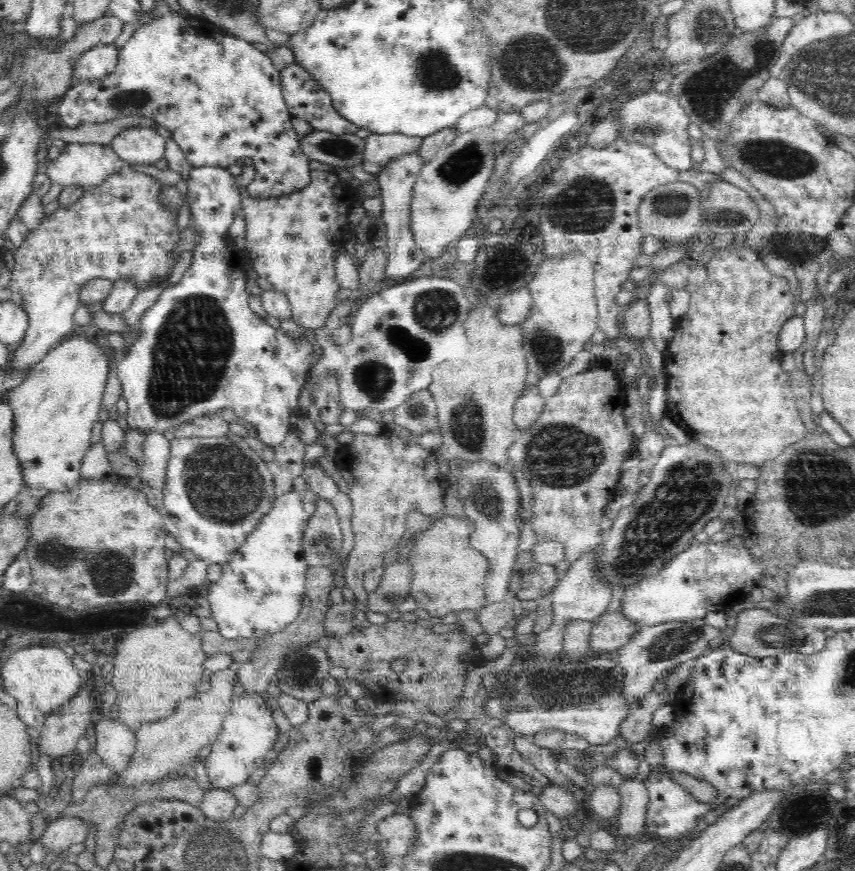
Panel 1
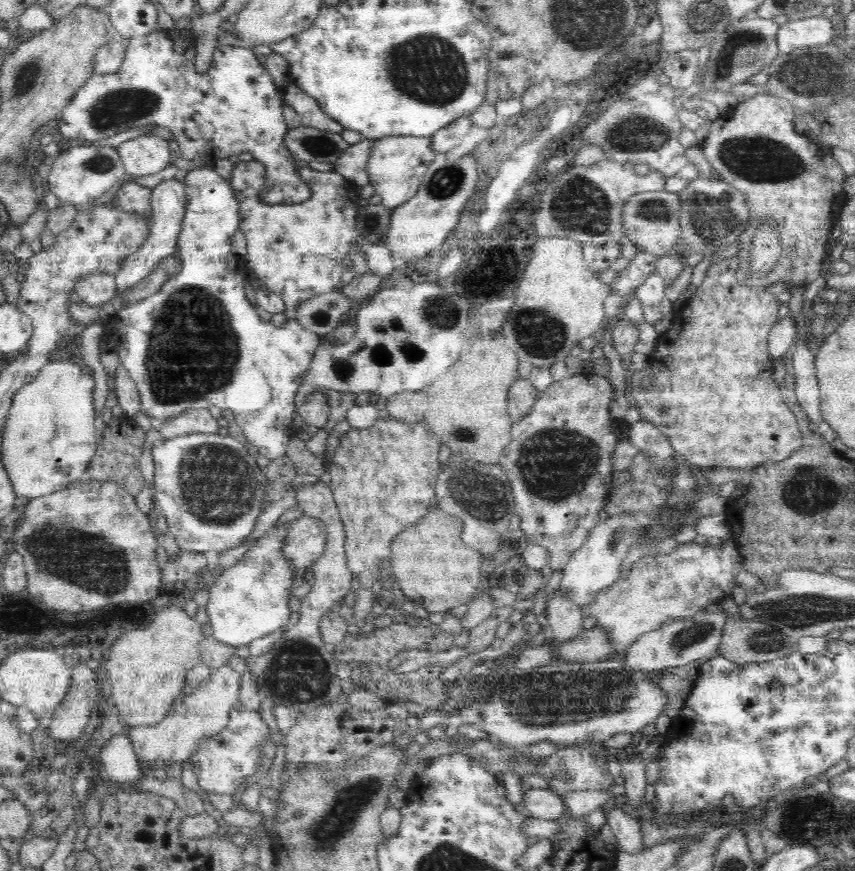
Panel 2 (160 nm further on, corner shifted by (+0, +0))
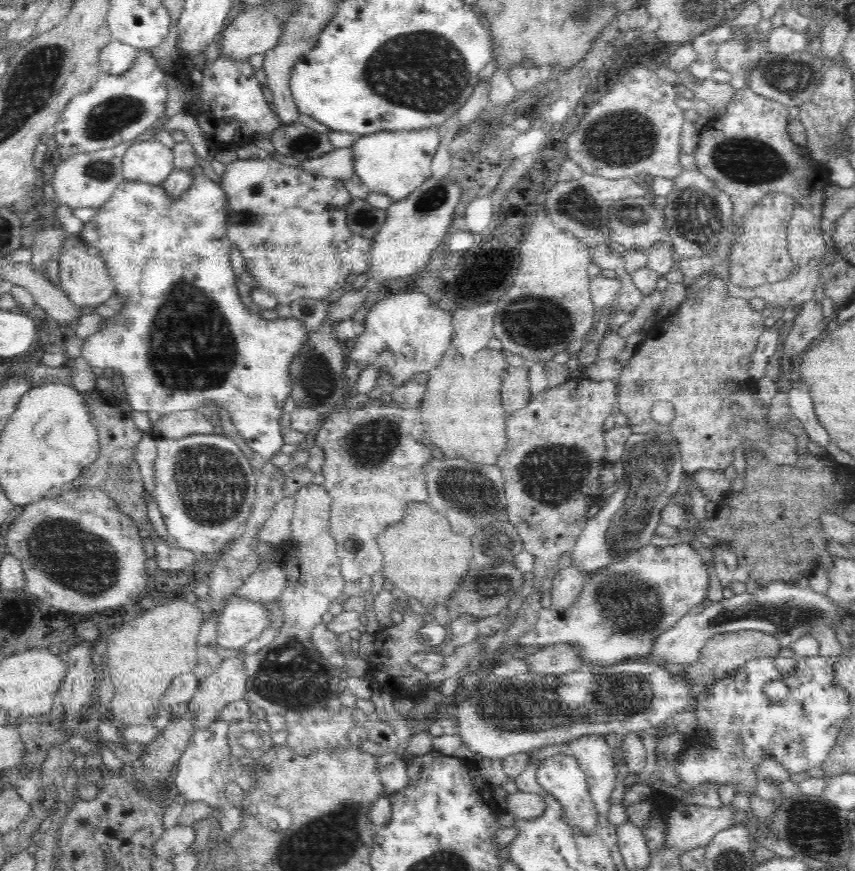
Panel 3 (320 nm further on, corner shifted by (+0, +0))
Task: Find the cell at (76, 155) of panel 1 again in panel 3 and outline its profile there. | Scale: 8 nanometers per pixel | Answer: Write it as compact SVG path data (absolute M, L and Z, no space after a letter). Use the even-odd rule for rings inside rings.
M126 142L116 145L114 148L82 152L82 154L57 161L52 182L56 203L65 204L72 209L86 207L98 209L104 202L108 202L118 185L125 180L122 163L125 150L130 145L131 142Z

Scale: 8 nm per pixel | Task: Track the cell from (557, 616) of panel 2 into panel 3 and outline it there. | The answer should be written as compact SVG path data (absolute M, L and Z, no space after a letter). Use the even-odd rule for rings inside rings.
M572 564L560 569L553 577L549 605L564 612L580 596L586 579L584 573Z

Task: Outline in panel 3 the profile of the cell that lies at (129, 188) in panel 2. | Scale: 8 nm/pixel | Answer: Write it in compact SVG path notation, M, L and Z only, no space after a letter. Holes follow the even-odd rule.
M196 175L192 186L183 192L176 200L171 202L168 198L168 191L161 185L138 182L136 180L124 180L114 191L108 202L104 202L98 209L99 211L90 221L84 224L80 239L85 241L103 260L107 266L108 273L115 283L115 295L120 295L126 304L122 306L120 312L115 316L104 318L103 326L92 334L90 338L84 340L81 356L97 372L104 368L117 368L123 376L125 385L125 396L127 396L126 407L130 412L157 412L159 415L174 413L174 410L184 410L184 402L192 402L192 394L184 394L186 390L202 389L206 390L204 400L210 404L214 410L224 409L238 432L244 438L246 444L252 448L253 452L260 454L264 460L270 460L278 452L287 450L282 440L282 427L280 418L284 412L284 401L290 399L291 384L289 379L289 366L291 360L300 352L308 340L308 328L305 324L294 317L277 318L276 320L266 320L258 314L252 314L248 308L244 307L236 288L236 274L232 271L230 253L233 249L232 243L228 240L227 227L227 206L228 197L224 194L223 188L214 183L206 175Z

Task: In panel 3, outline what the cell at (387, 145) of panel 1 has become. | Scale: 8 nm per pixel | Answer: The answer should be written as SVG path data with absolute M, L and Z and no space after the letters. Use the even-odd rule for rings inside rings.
M350 147L332 149L332 152L322 156L309 158L302 161L299 168L326 178L338 178L343 181L355 179L353 154Z

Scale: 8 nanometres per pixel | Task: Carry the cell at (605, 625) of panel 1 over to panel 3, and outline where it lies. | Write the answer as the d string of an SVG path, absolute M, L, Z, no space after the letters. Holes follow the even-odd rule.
M552 644L524 659L529 671L536 674L566 674L584 666L579 648L571 644Z

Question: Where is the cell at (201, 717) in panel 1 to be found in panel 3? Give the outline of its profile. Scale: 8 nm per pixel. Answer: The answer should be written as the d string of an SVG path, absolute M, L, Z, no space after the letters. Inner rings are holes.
M241 656L229 657L221 660L216 672L200 681L196 694L186 704L194 715L194 731L210 726L231 702L245 698L245 670Z

